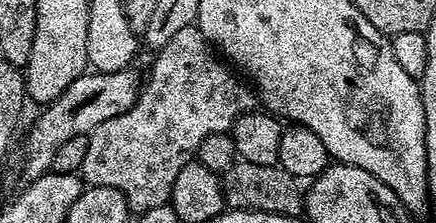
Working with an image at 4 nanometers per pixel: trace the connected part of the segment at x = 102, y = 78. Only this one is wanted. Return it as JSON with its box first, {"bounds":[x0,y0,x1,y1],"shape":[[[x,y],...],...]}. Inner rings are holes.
{"bounds":[20,67,141,183],"shape":[[[129,67],[113,73],[97,73],[86,71],[58,99],[43,106],[39,110],[36,122],[28,129],[24,142],[20,145],[20,177],[24,183],[32,182],[51,170],[54,163],[54,151],[66,143],[66,139],[74,139],[74,135],[87,135],[98,127],[98,123],[106,123],[106,119],[114,119],[114,115],[122,115],[136,102],[140,94],[141,78],[136,78],[135,68]]]}

